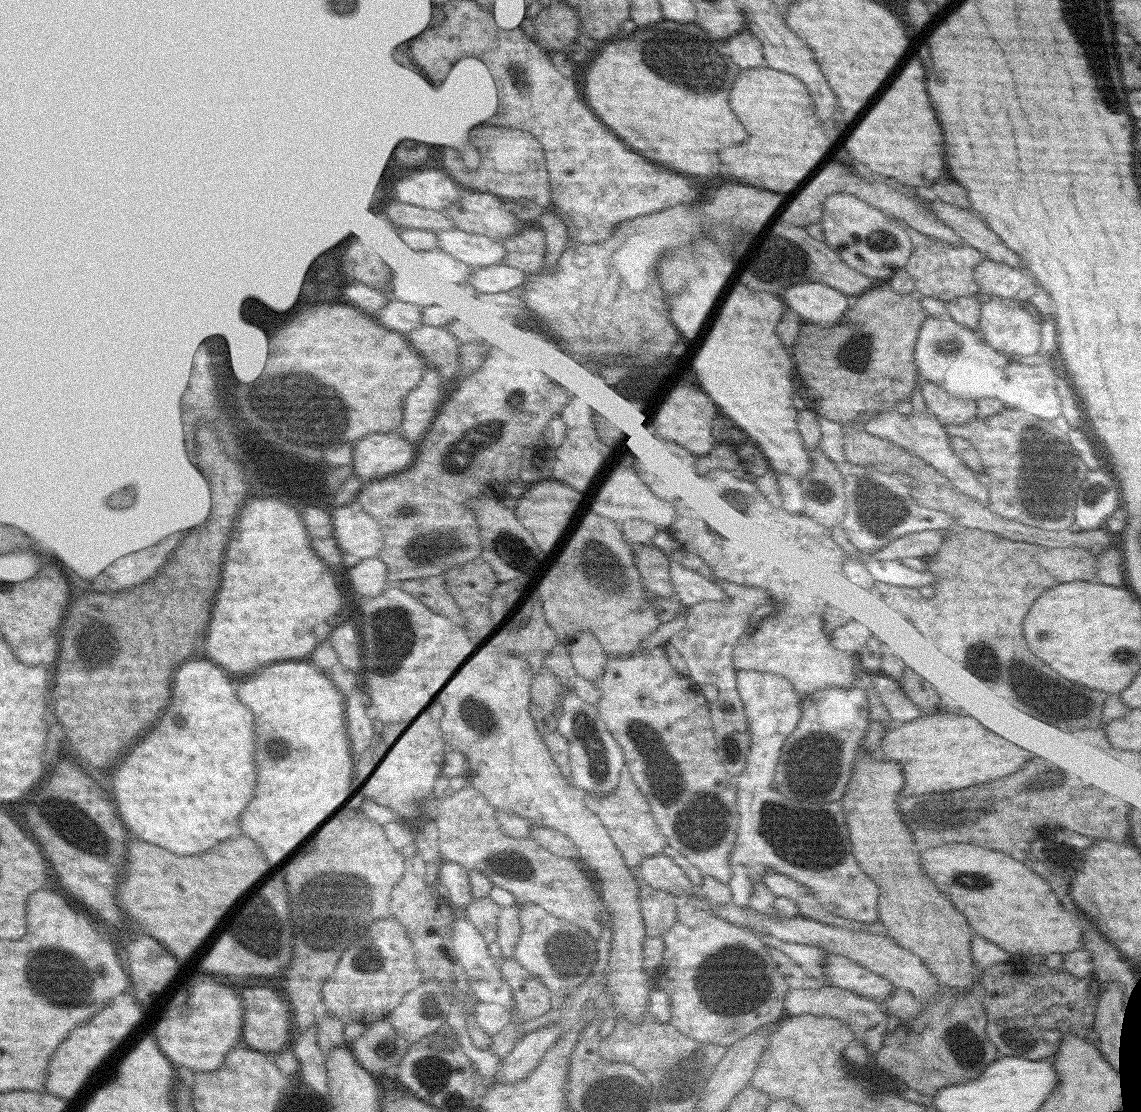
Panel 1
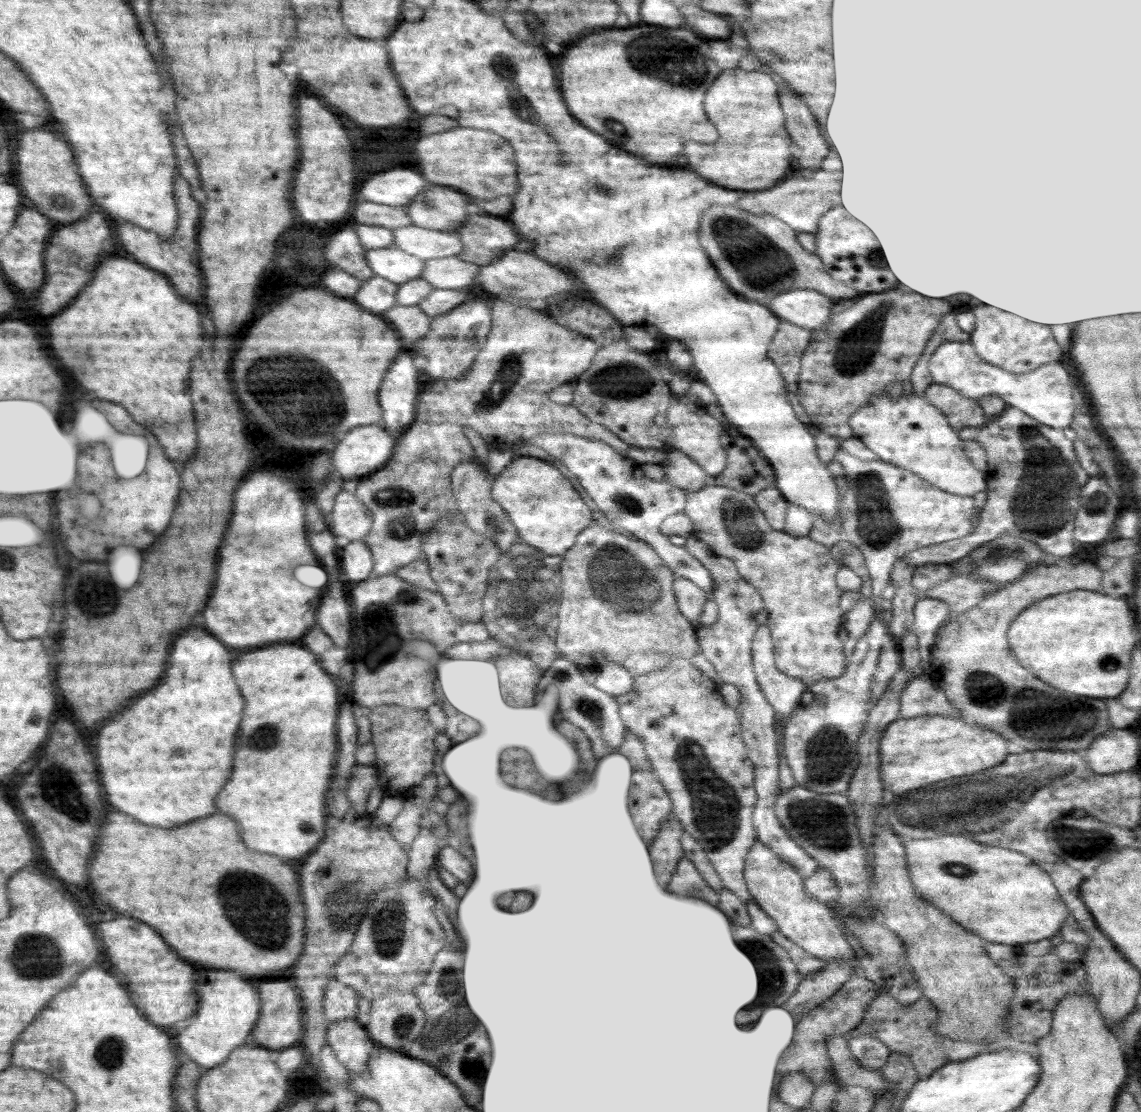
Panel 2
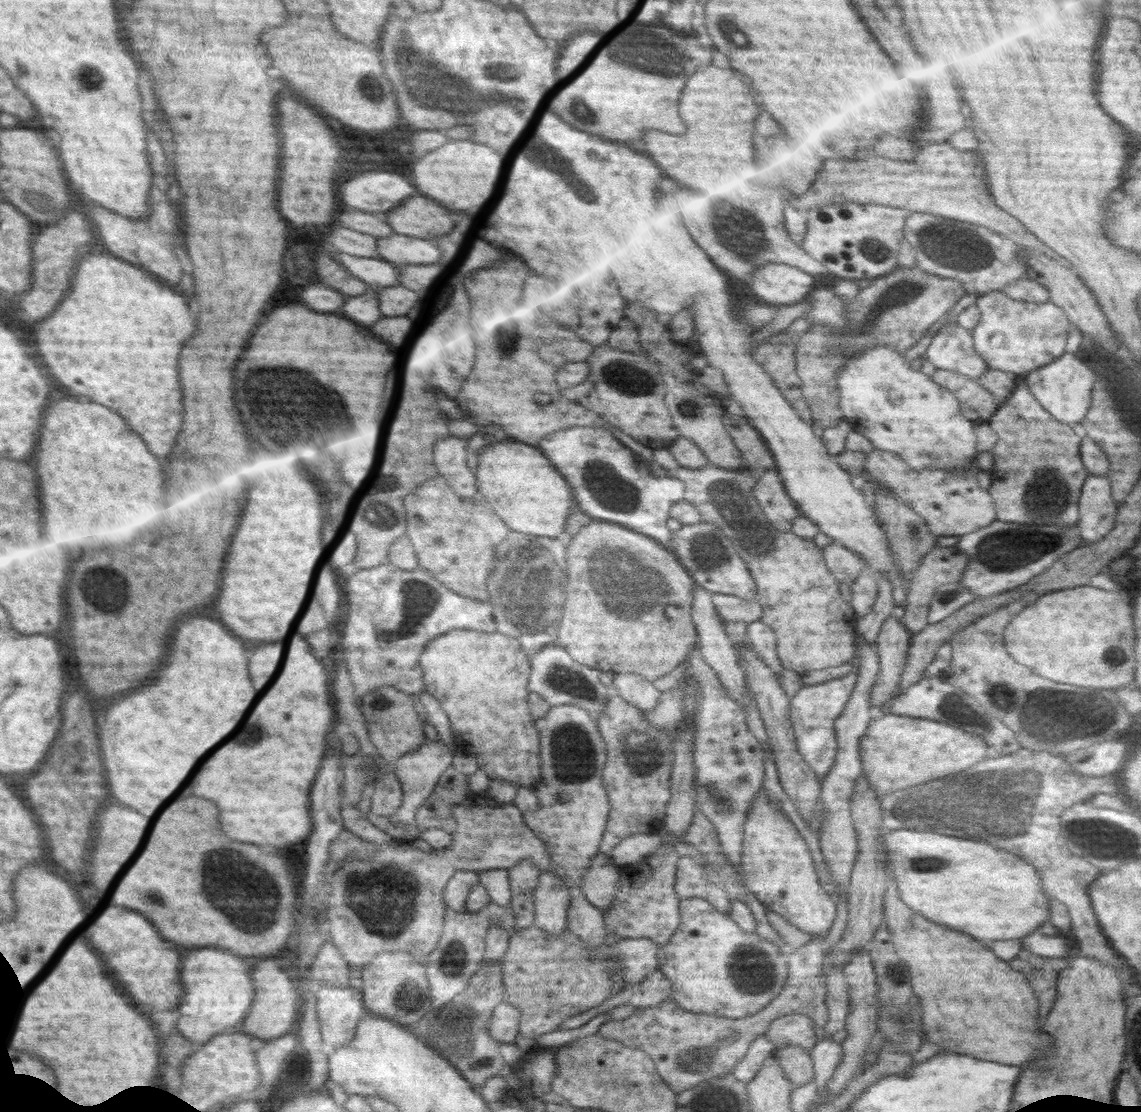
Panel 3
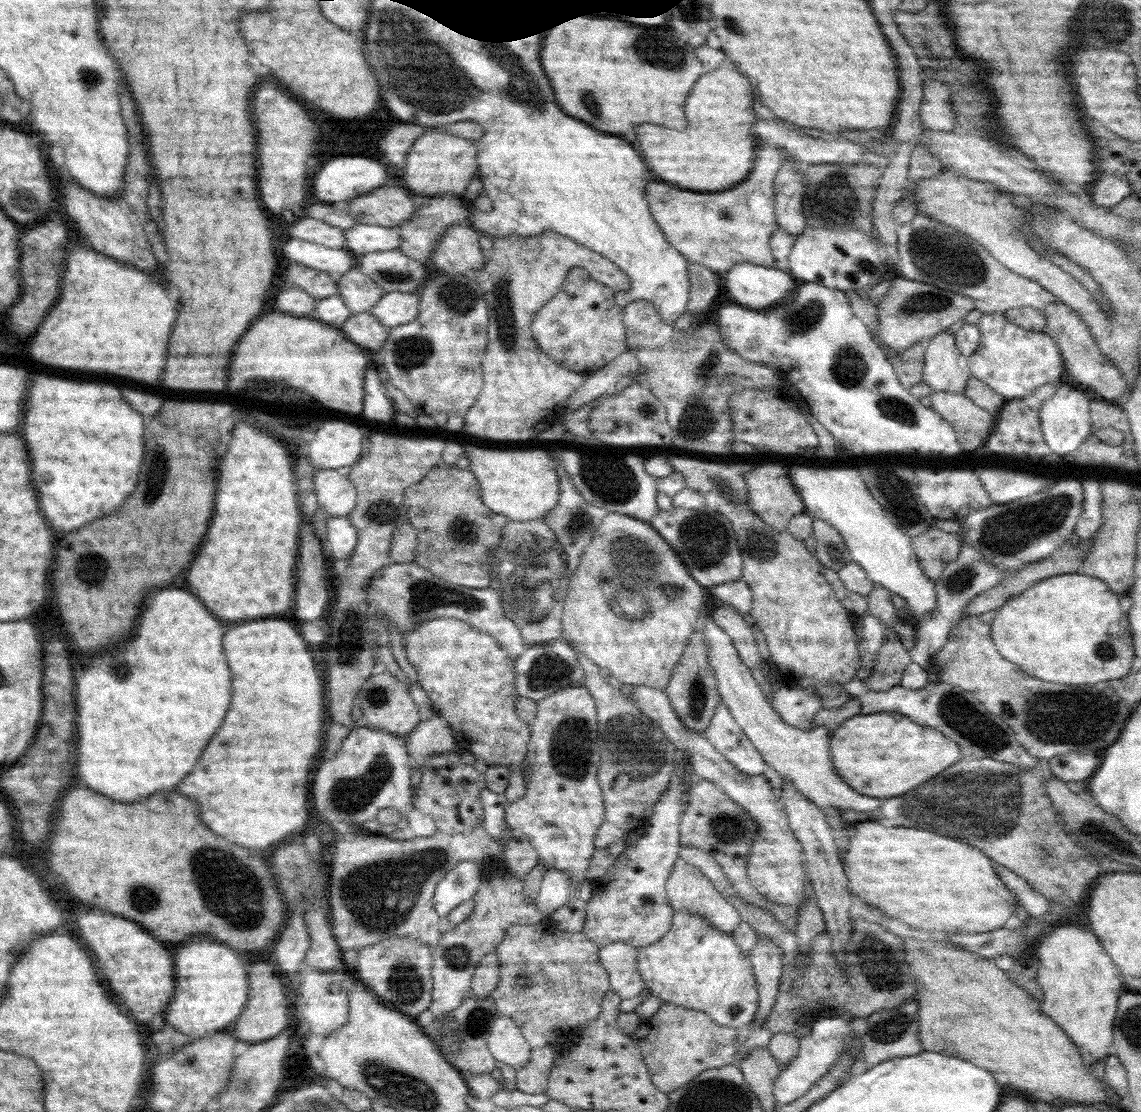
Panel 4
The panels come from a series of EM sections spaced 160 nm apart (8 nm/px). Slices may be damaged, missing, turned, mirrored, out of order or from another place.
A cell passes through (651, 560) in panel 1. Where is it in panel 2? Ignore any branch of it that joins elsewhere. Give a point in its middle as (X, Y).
(692, 601)

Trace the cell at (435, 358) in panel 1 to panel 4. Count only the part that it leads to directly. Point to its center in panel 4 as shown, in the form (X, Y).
(363, 328)

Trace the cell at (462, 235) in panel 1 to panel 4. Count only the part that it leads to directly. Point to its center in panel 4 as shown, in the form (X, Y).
(360, 239)

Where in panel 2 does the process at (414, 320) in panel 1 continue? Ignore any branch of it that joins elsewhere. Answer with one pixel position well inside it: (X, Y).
(378, 295)

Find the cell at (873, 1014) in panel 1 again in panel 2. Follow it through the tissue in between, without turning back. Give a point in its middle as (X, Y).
(873, 1055)

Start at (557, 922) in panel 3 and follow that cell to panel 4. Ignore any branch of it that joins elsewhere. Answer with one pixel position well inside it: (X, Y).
(556, 890)

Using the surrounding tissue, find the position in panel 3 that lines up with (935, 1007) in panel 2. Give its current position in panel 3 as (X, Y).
(942, 1002)

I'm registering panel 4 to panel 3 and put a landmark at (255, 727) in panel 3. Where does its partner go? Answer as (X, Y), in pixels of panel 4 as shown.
(260, 729)

